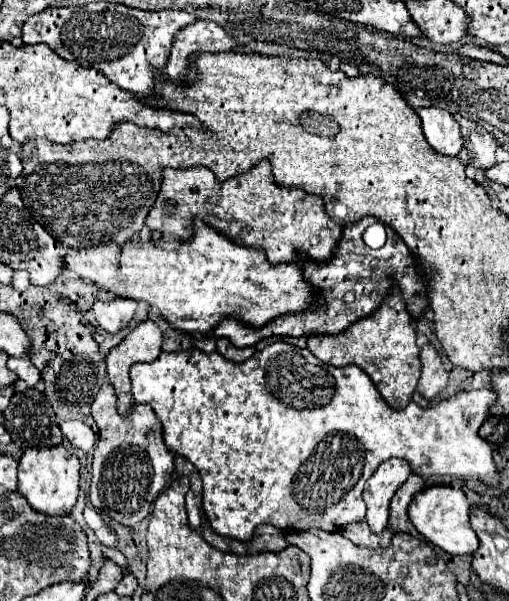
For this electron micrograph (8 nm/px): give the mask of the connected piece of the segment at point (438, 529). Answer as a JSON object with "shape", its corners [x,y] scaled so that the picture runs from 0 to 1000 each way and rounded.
{"shape":[[[845,809],[817,819],[802,842],[802,862],[837,899],[880,922],[927,922],[939,912],[939,895],[923,879],[923,839],[904,812]]]}

